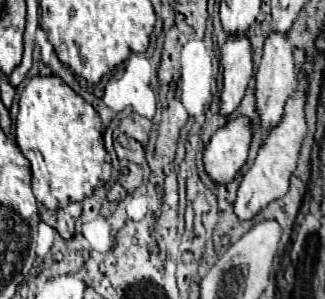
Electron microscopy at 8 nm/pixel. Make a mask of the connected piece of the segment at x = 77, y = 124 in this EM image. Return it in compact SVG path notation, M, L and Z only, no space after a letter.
M36 75L36 77L32 77L32 79L28 81L28 85L24 87L24 91L22 91L22 95L20 95L18 117L16 117L16 143L18 143L20 151L22 151L22 155L24 155L24 157L30 161L30 165L32 165L32 191L34 191L36 199L38 199L46 209L60 209L60 207L66 207L66 205L72 203L72 201L84 201L86 197L90 197L90 195L94 193L96 187L102 187L102 185L110 179L110 169L112 169L112 165L110 165L110 155L108 155L108 151L104 149L104 141L102 141L102 121L100 121L100 115L96 113L96 109L94 109L90 103L86 103L80 95L76 95L58 75L48 75L48 77Z

